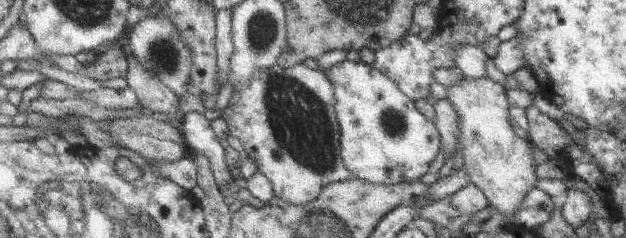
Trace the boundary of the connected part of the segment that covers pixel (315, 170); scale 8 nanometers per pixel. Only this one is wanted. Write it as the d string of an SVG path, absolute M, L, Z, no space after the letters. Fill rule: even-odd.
M276 64L274 67L270 67L270 69L264 69L262 73L256 73L256 75L252 77L252 83L250 83L250 85L244 85L244 89L242 89L240 93L232 92L228 105L222 111L222 118L227 123L228 133L239 139L241 142L240 145L255 162L258 171L264 173L264 175L270 179L274 188L274 195L278 197L278 199L284 199L284 201L288 201L288 203L293 203L294 205L308 205L314 203L314 201L320 197L320 193L324 191L324 188L327 188L331 183L356 179L356 175L348 169L347 163L344 161L341 147L341 125L335 105L335 85L328 79L324 71L306 67L306 65L302 64L294 65L294 67L291 68L282 68Z

